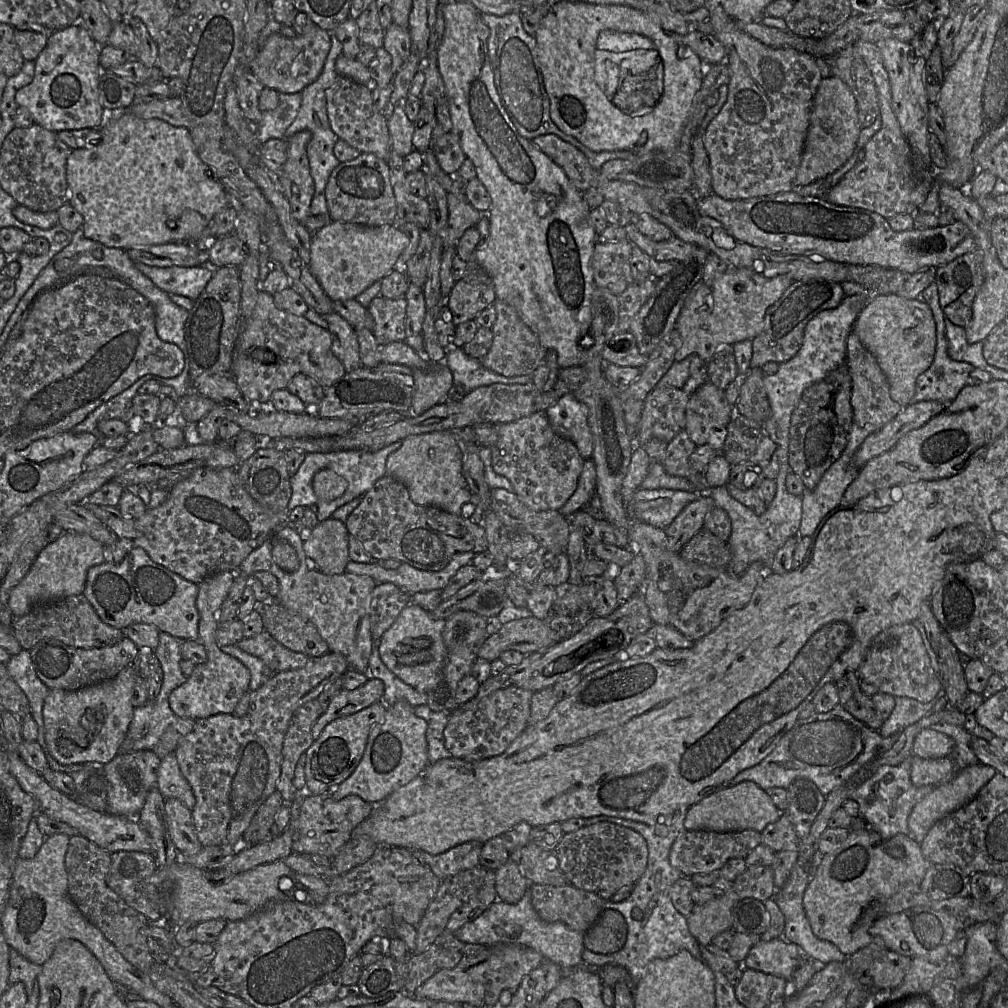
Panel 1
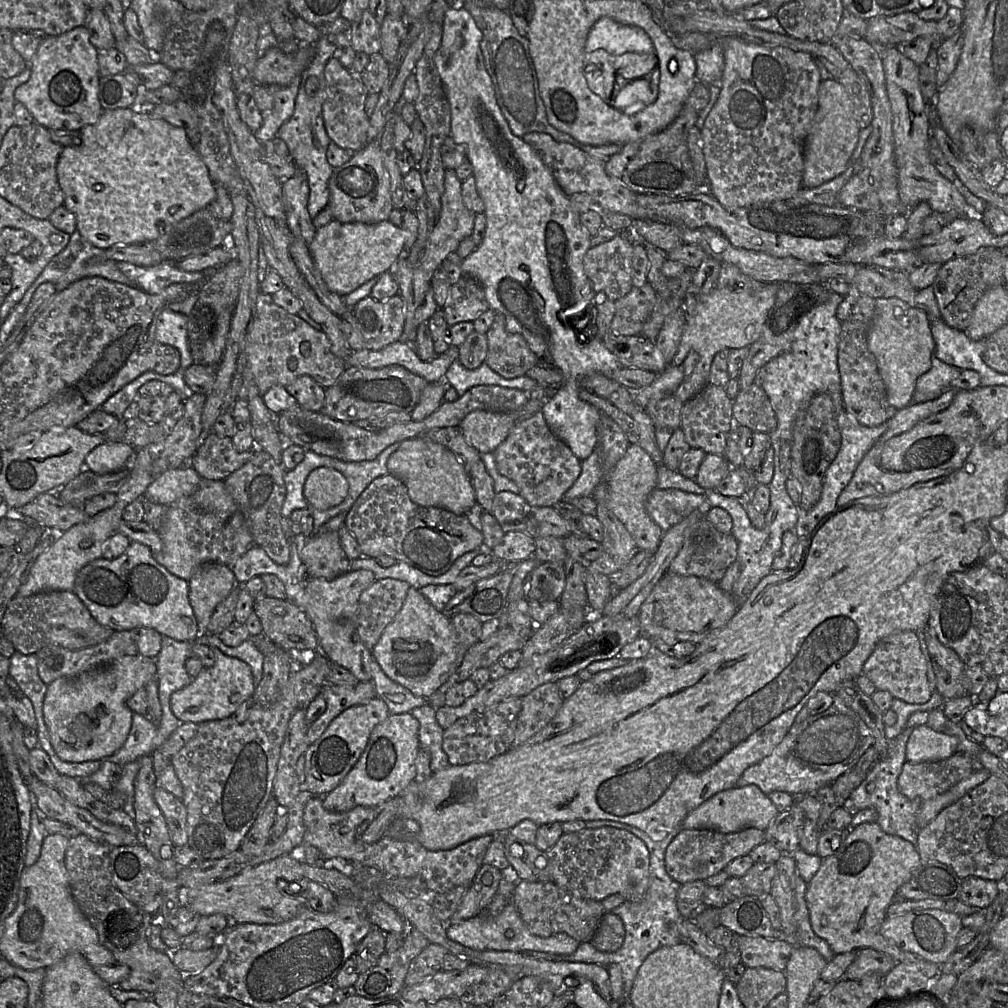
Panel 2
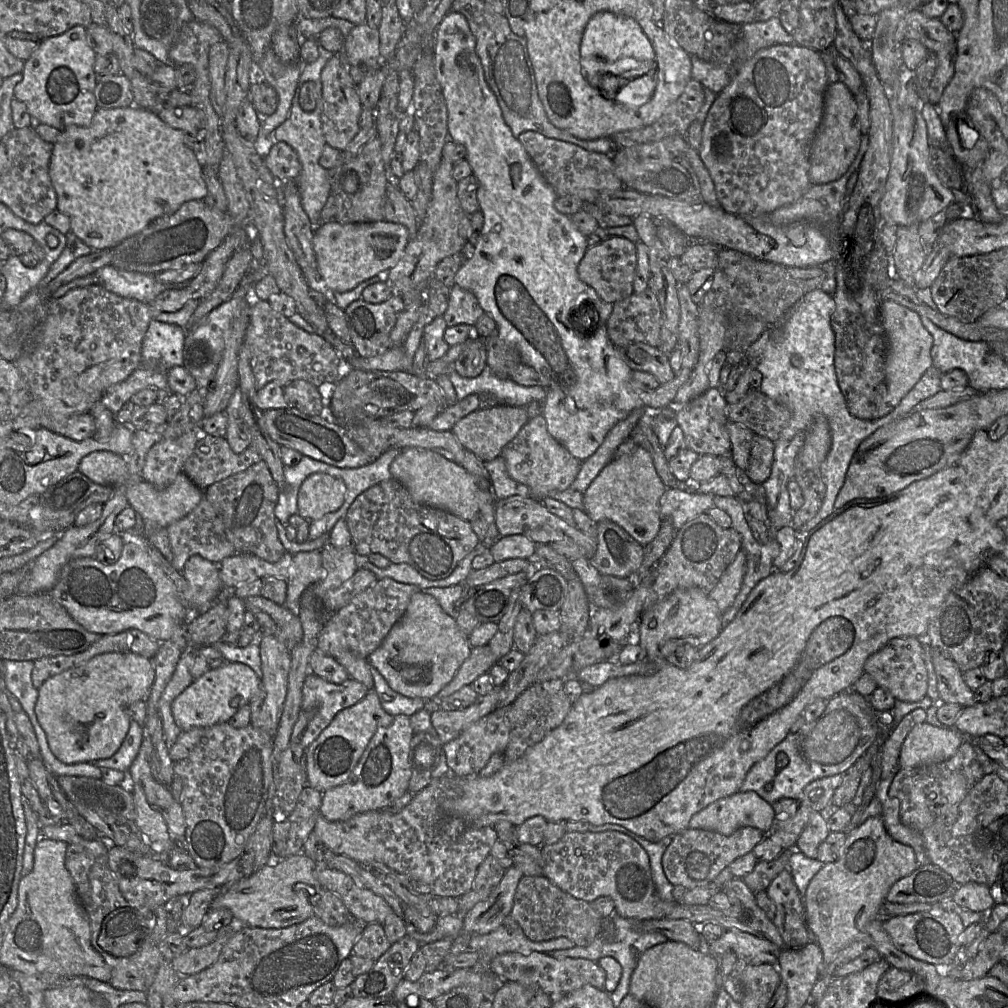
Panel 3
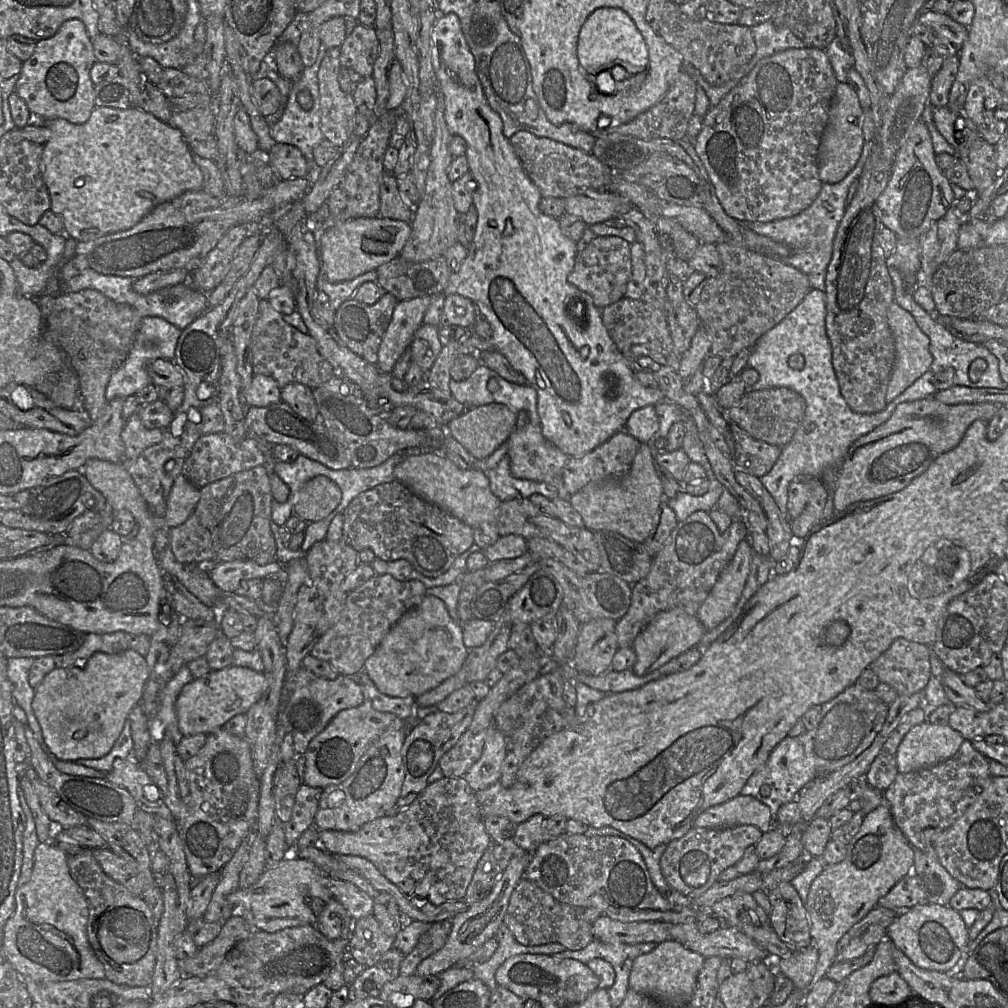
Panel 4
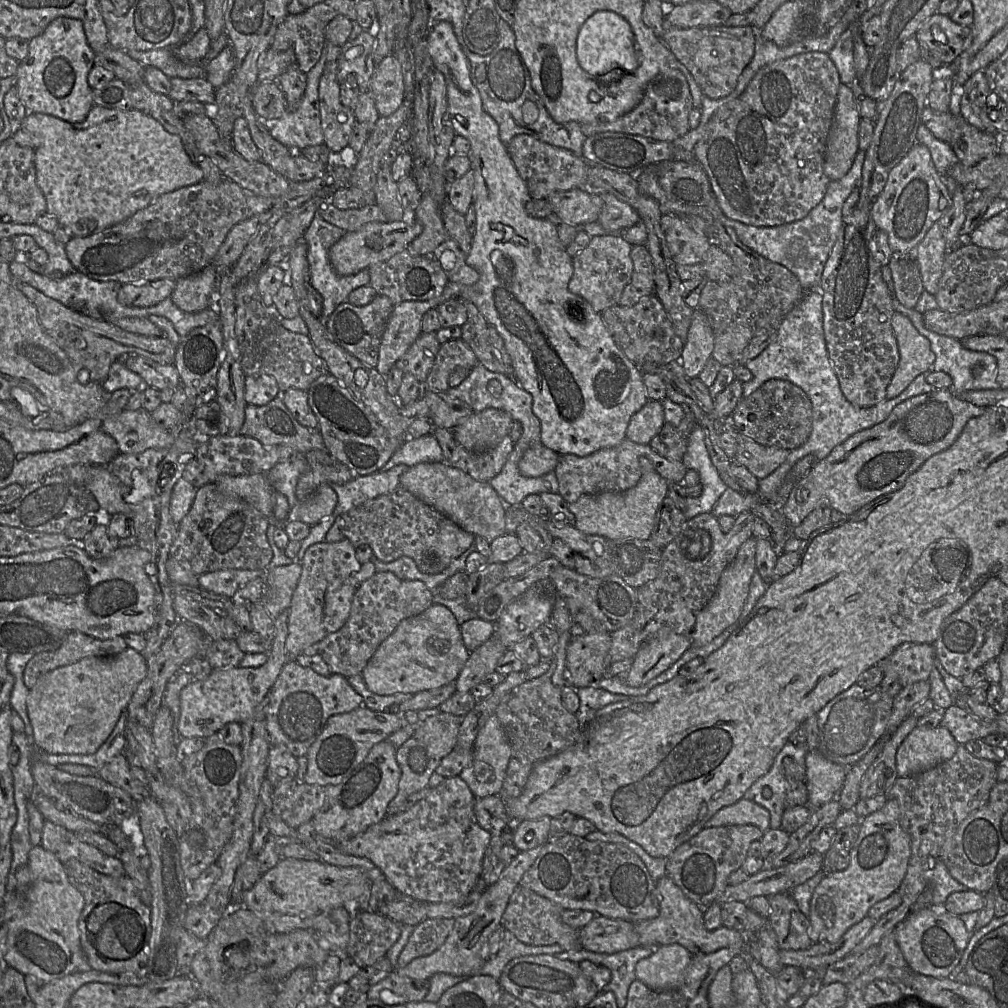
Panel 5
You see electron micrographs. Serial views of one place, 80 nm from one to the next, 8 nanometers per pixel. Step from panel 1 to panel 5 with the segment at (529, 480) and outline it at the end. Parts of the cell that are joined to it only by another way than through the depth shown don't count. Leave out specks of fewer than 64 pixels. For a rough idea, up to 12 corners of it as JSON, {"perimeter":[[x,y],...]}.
{"perimeter":[[541,442],[518,463],[526,477],[555,472],[560,455]]}

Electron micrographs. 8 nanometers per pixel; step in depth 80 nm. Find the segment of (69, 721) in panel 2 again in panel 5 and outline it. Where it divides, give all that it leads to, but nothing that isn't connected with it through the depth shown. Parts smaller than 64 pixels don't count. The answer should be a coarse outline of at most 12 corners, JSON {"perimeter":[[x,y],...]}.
{"perimeter":[[128,647],[42,676],[35,747],[95,753],[147,672]]}

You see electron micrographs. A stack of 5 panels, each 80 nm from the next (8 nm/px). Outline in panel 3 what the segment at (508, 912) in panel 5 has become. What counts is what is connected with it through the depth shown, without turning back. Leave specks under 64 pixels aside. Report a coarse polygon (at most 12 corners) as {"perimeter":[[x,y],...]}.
{"perimeter":[[523,876],[510,914],[532,941],[589,946],[605,919],[545,876]]}

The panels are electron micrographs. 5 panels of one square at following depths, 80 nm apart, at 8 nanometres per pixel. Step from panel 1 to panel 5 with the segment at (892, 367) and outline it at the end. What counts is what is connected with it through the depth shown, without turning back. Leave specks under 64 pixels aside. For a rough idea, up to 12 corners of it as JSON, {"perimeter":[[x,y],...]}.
{"perimeter":[[894,311],[899,361],[886,399],[897,397],[935,361],[929,340]]}

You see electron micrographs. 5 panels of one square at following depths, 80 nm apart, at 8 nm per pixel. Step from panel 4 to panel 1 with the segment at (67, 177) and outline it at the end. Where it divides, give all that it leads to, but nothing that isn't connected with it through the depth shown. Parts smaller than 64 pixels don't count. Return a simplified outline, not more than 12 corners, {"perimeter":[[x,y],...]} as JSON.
{"perimeter":[[129,110],[73,149],[85,237],[201,242],[232,202],[189,129]]}

